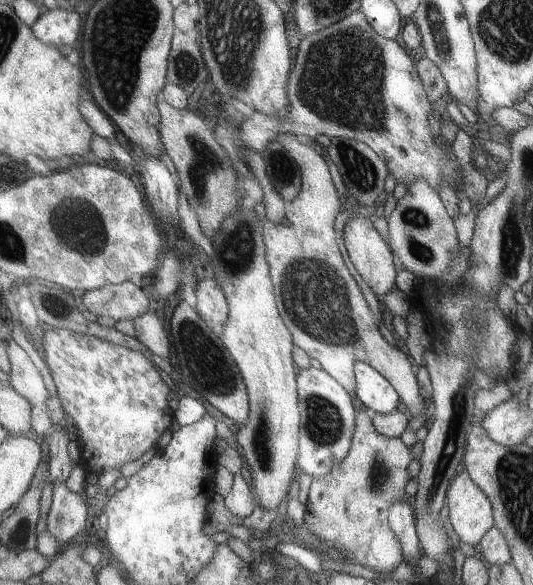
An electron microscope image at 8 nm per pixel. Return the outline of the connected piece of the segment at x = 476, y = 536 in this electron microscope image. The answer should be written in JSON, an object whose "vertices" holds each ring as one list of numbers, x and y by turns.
{"vertices":[[464,467,449,486,447,504,456,534,470,546,480,544,484,535,495,526,491,498]]}

